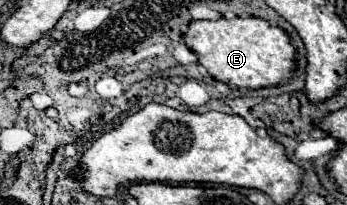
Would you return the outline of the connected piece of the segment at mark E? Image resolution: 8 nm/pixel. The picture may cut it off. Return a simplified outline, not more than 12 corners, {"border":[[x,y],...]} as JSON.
{"border":[[262,18],[194,20],[184,40],[214,80],[278,86],[290,36]]}

